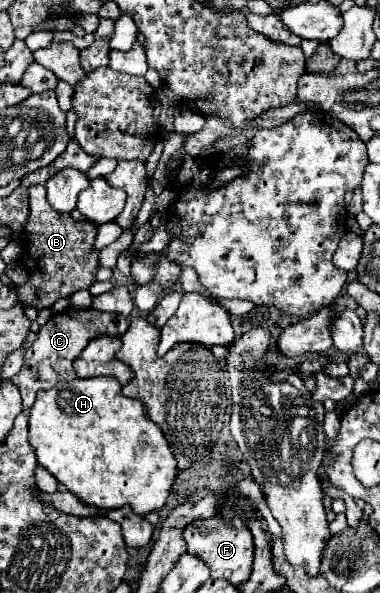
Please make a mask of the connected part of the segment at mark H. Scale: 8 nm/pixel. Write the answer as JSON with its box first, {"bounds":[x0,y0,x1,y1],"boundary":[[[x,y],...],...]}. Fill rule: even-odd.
{"bounds":[29,378,179,516],"boundary":[[[75,378],[41,390],[29,412],[29,444],[35,448],[37,462],[85,504],[107,510],[129,504],[139,516],[161,510],[167,504],[179,472],[169,442],[147,416],[143,402],[123,396],[119,382],[113,378]]]}

